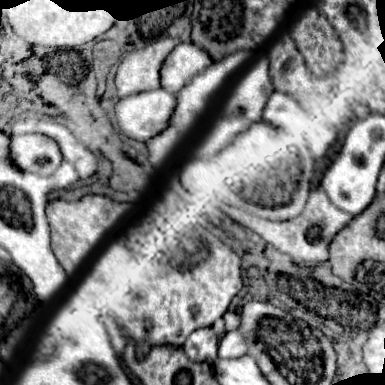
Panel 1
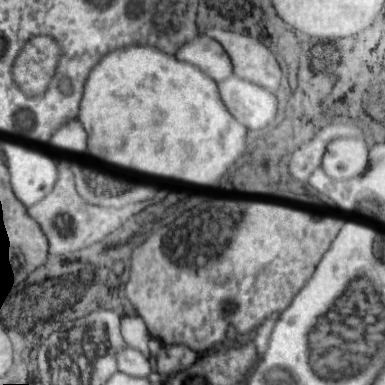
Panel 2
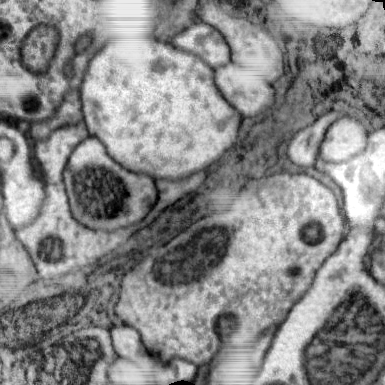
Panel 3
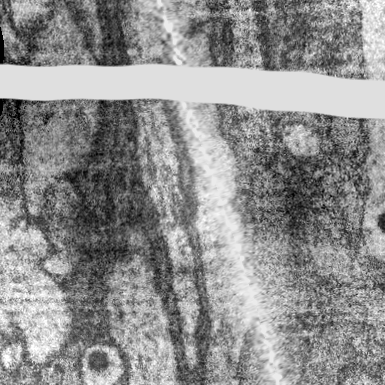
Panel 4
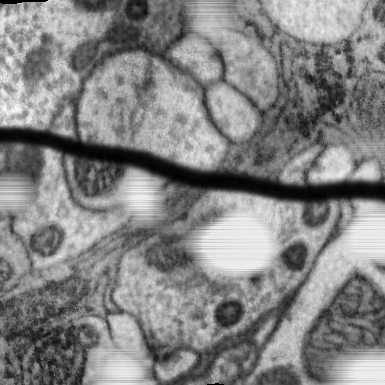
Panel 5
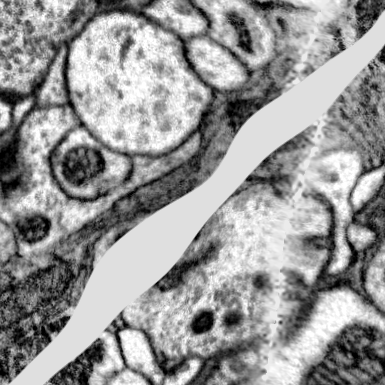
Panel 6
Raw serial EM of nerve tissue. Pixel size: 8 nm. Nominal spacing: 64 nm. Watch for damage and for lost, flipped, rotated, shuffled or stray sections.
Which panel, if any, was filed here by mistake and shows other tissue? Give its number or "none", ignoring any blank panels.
4

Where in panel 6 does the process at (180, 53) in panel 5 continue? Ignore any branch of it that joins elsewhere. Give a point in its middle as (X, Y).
(174, 13)

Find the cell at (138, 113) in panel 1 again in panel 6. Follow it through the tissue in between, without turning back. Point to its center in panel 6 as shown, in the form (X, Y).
(217, 68)

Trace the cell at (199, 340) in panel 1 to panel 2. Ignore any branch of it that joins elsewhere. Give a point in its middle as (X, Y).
(170, 360)

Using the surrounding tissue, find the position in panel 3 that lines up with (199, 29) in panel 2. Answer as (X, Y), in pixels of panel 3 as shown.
(202, 16)

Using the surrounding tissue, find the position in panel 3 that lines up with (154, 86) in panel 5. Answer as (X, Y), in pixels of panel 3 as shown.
(157, 71)

